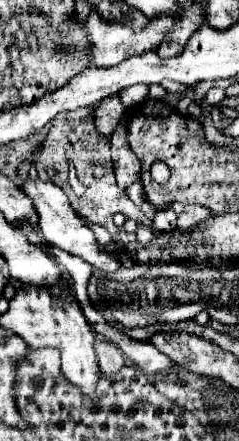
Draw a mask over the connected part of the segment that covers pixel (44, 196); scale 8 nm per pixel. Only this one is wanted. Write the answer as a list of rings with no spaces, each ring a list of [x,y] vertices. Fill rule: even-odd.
[[[26,176],[24,180],[20,180],[20,186],[24,188],[24,192],[34,200],[34,206],[40,214],[40,232],[44,236],[46,242],[70,252],[70,254],[76,254],[76,256],[82,256],[86,262],[90,262],[94,268],[110,274],[110,272],[116,272],[118,270],[118,262],[114,262],[106,252],[100,252],[100,246],[94,238],[94,234],[90,232],[90,228],[84,226],[84,222],[78,218],[78,214],[72,210],[70,206],[70,200],[66,196],[66,192],[56,186],[54,182],[48,182],[48,180],[40,180],[40,178],[30,178]]]

